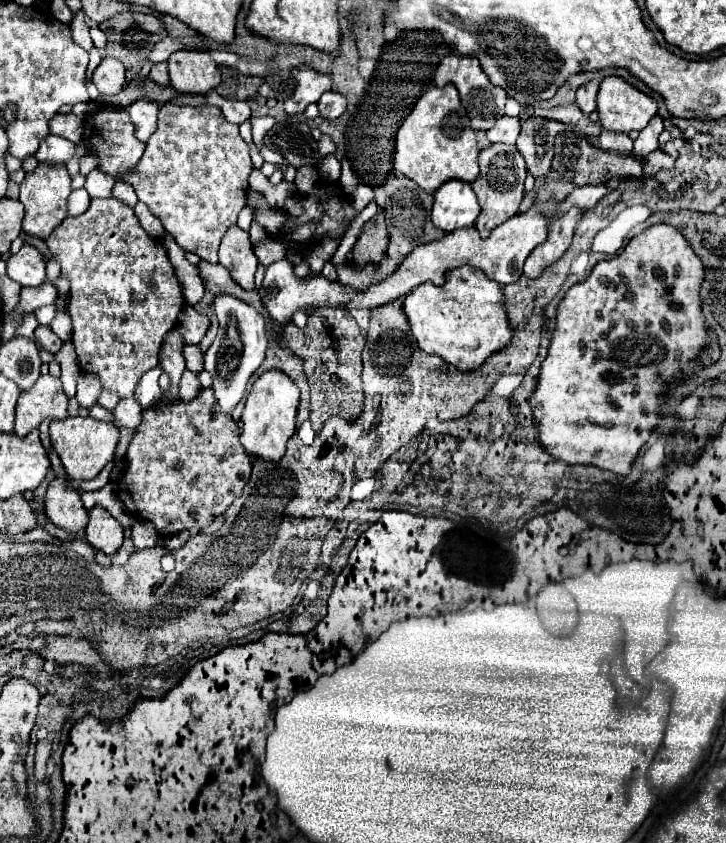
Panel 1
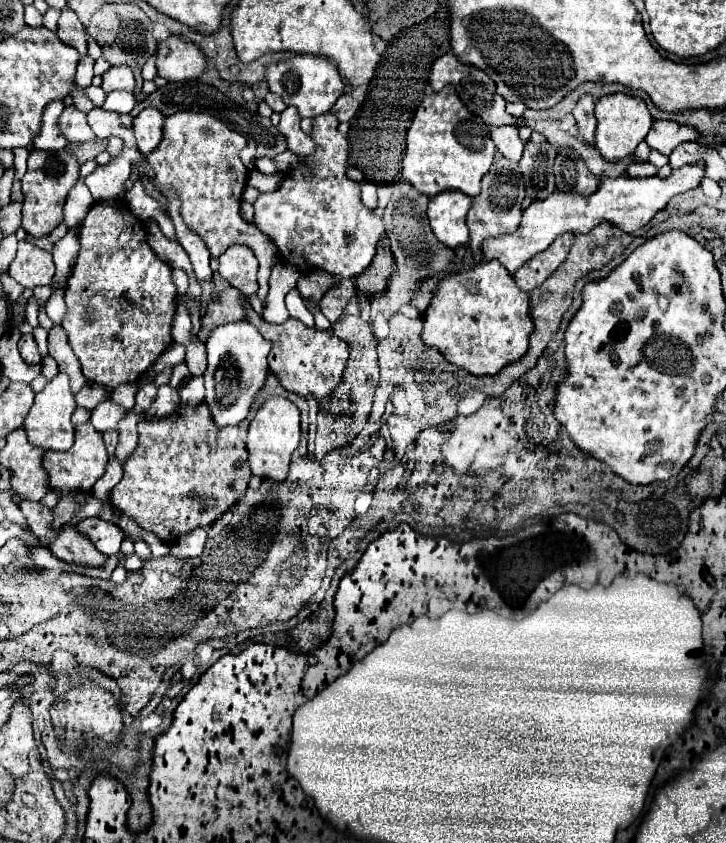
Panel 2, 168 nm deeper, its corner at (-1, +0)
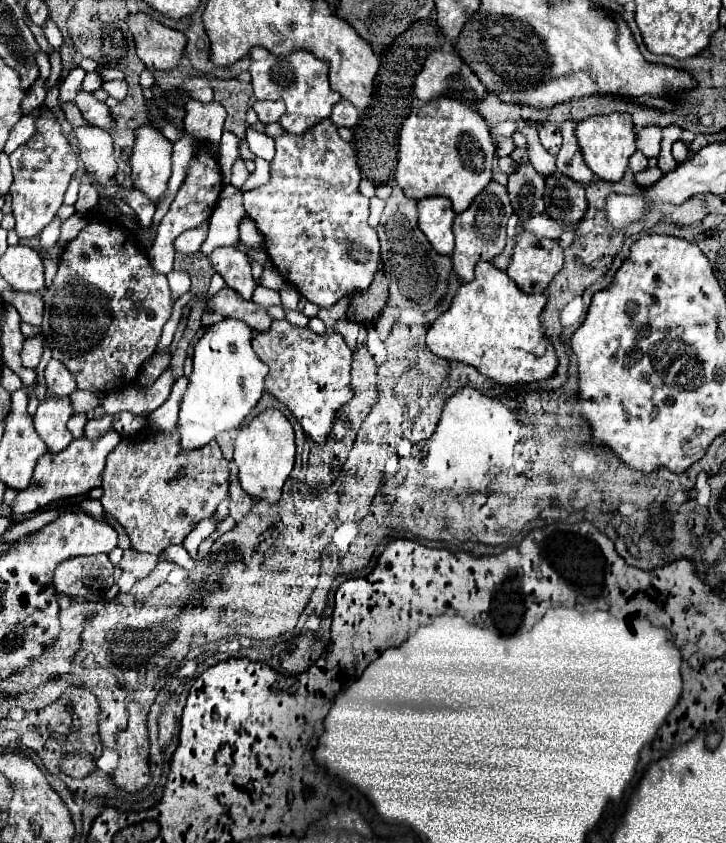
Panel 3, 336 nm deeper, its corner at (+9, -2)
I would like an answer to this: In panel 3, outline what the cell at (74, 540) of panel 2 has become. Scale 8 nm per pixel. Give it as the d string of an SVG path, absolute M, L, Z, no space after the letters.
M107 555L65 559L55 567L53 575L57 593L83 597L89 601L97 601L113 583L113 563Z

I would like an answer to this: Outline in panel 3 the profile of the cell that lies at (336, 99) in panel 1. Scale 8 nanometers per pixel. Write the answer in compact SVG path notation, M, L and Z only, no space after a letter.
M341 99L339 103L333 105L333 111L331 111L331 117L329 119L337 127L353 127L357 123L357 119L359 119L359 113L357 113L357 109L349 101Z

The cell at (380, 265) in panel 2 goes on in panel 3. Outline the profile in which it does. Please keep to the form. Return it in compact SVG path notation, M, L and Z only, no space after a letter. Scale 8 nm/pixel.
M377 271L373 283L367 289L357 291L349 301L347 319L353 319L357 323L371 323L375 313L379 313L385 307L387 299L387 277L383 271Z

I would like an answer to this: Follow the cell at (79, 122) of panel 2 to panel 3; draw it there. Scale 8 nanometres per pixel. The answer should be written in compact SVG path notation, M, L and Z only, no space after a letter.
M73 127L73 135L79 143L79 157L87 165L87 171L93 173L105 187L105 195L115 195L111 179L115 177L117 165L113 157L111 135L97 127Z

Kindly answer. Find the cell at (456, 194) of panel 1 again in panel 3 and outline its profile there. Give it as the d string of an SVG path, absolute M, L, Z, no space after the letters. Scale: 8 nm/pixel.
M425 197L417 203L419 229L425 233L437 253L453 253L453 219L455 211L447 197Z

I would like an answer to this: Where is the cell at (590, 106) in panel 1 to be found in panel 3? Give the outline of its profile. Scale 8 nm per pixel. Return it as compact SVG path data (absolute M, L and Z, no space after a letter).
M573 121L563 123L561 133L563 133L563 145L561 145L561 151L557 153L557 169L579 183L587 183L591 179L595 179L595 175L591 171L587 171L587 163L583 161L581 149L577 145L575 123Z

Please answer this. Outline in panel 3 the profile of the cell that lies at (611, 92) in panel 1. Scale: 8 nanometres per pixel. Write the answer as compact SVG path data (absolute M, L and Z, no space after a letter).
M611 113L611 115L593 115L591 119L579 121L575 135L579 147L583 151L583 159L595 177L605 181L619 181L625 173L629 157L637 151L635 145L635 125L631 121L631 113Z

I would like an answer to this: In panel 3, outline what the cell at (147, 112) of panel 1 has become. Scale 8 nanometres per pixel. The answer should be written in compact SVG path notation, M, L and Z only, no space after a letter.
M141 125L133 131L133 149L129 155L129 163L131 163L131 181L133 187L139 189L141 193L145 193L151 201L157 201L161 197L161 193L167 189L167 179L171 177L171 153L173 153L173 143L161 133L157 131L153 125Z

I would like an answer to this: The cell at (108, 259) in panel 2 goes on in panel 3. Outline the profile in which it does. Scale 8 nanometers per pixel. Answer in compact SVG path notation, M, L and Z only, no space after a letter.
M91 217L87 227L63 249L59 271L53 279L53 287L45 291L43 303L45 315L41 329L45 341L51 343L53 357L73 373L79 389L109 393L127 387L137 379L139 367L155 351L175 301L167 277L151 267L137 237L117 223L109 223L103 217Z

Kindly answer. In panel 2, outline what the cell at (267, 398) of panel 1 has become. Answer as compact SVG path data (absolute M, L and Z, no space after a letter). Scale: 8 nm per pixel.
M269 397L257 411L247 433L247 453L249 453L251 473L261 479L285 481L291 457L299 447L299 439L301 439L299 409L285 397Z

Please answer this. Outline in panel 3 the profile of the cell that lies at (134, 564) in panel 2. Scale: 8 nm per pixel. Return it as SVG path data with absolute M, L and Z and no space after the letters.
M169 545L167 549L163 549L163 551L159 553L159 559L161 559L161 561L177 563L177 565L181 565L181 567L187 569L187 571L191 571L191 569L195 567L195 561L187 555L187 551L183 549L183 545Z

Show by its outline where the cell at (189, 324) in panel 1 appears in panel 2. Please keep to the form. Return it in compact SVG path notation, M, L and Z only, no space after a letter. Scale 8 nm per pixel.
M227 287L225 291L219 293L217 299L209 301L205 317L201 321L201 331L199 331L199 341L205 341L209 337L209 331L229 323L229 321L243 321L245 317L245 305L243 305L243 295L235 287Z

